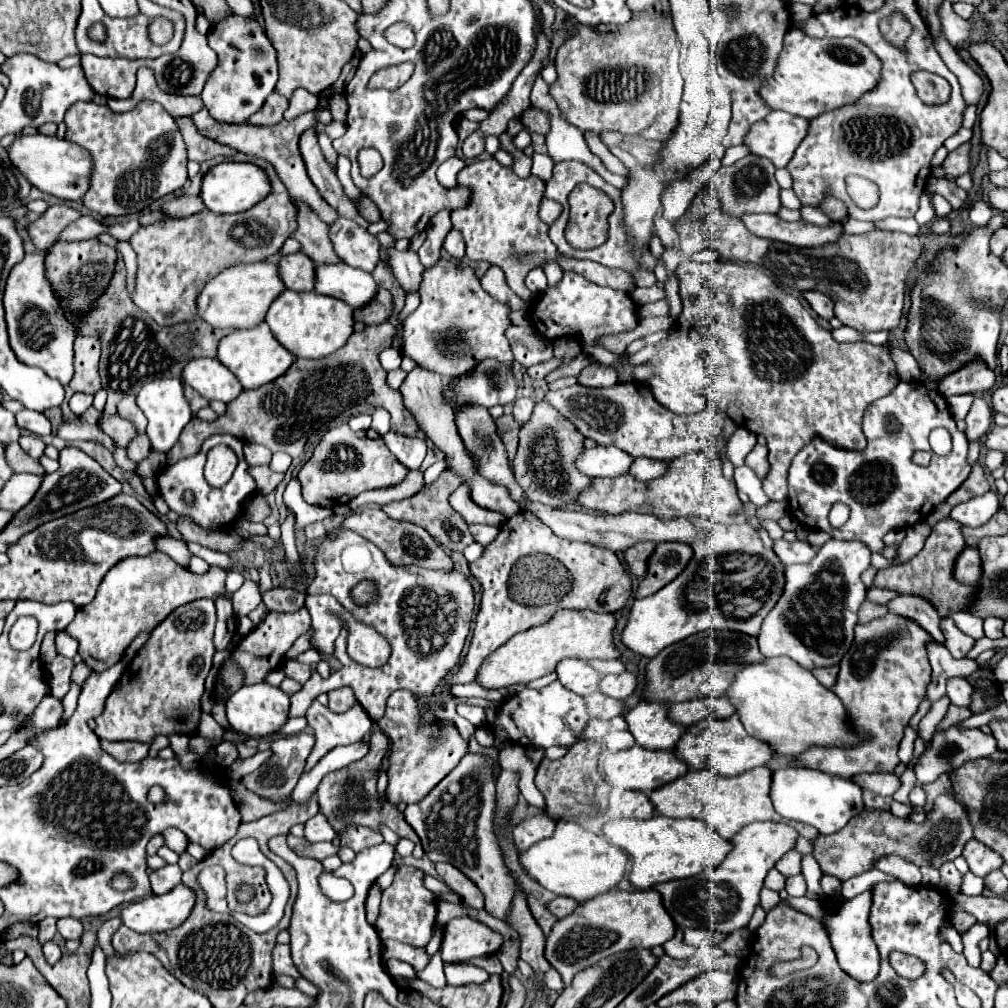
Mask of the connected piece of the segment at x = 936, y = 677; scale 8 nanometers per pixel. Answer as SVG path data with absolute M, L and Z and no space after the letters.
M936 640L926 644L926 650L928 650L930 664L932 664L932 682L926 692L926 698L930 698L932 702L936 702L940 696L946 694L946 678L956 676L956 674L964 674L964 678L966 678L978 670L976 660L968 660L968 658L956 660L946 650L946 646L942 646Z

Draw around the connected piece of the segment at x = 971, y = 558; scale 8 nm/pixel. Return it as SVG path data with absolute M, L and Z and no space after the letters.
M966 548L962 552L962 556L958 558L958 564L956 564L956 576L962 580L962 582L968 582L968 584L976 584L982 580L982 574L984 574L984 568L982 568L982 558L978 554L976 548Z

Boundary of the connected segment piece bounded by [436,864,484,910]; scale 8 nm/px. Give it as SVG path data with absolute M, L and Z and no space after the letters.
M436 864L436 872L438 872L440 880L444 880L444 884L464 900L464 904L468 904L476 910L484 908L482 892L470 878L466 878L462 872L458 872L458 868L454 868L450 864Z

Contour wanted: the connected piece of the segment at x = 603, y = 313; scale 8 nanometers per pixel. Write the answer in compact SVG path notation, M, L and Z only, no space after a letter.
M564 272L562 282L556 288L550 288L538 298L534 304L534 312L530 314L532 322L542 336L548 340L556 340L562 336L578 336L582 348L598 362L604 366L616 366L618 356L604 350L602 346L596 346L596 338L602 334L618 334L618 332L628 332L636 328L638 318L636 318L636 306L632 300L626 296L626 292L612 290L612 288L598 288L592 282L576 278L574 272Z

